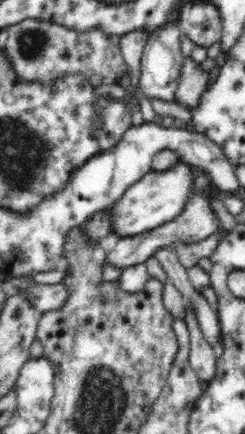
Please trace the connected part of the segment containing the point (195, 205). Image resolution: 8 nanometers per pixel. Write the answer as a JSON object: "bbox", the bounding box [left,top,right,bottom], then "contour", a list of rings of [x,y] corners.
{"bbox":[104,192,221,269],"contour":[[[193,192],[185,210],[180,214],[179,217],[173,221],[166,222],[164,225],[158,226],[153,230],[145,233],[129,236],[123,239],[119,239],[115,249],[109,254],[106,254],[106,262],[104,265],[113,265],[119,269],[125,269],[140,263],[147,263],[147,260],[155,257],[155,254],[160,249],[173,248],[174,245],[181,243],[183,245],[193,245],[195,243],[202,242],[209,236],[215,235],[216,232],[221,228],[219,219],[211,205],[209,205],[209,199],[205,194],[199,194],[199,192]]]}

